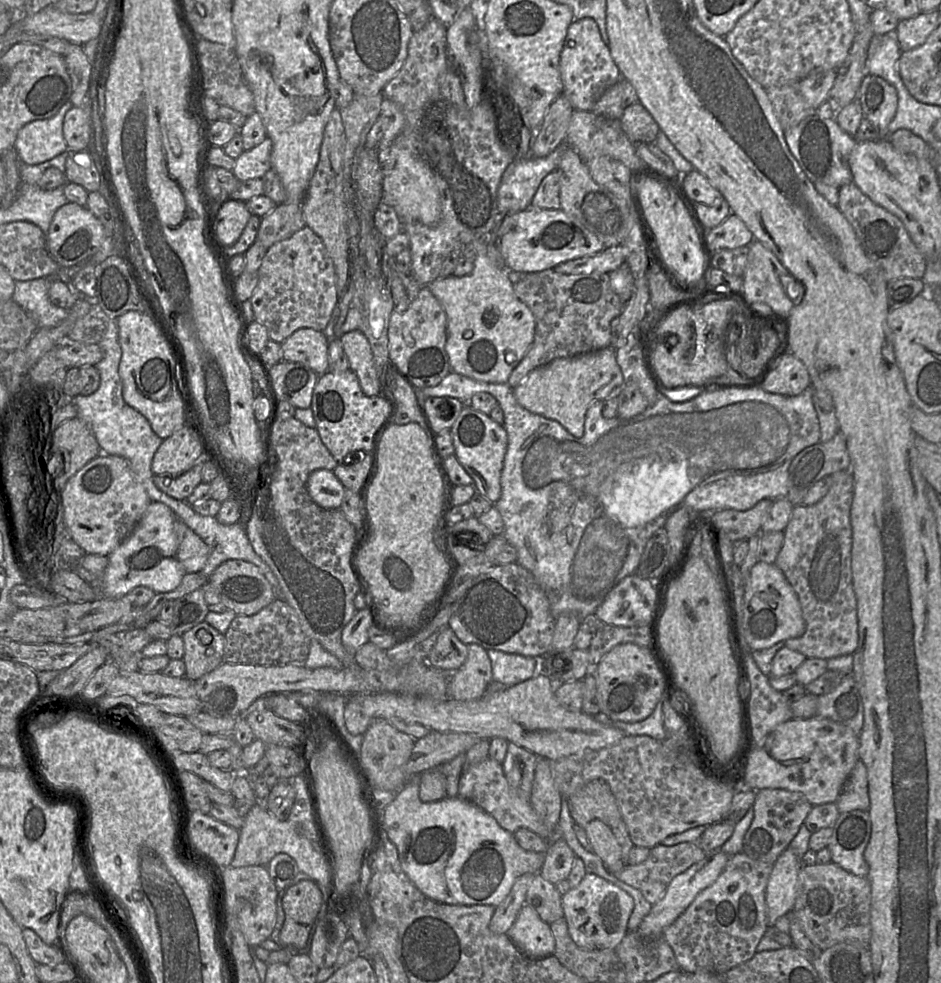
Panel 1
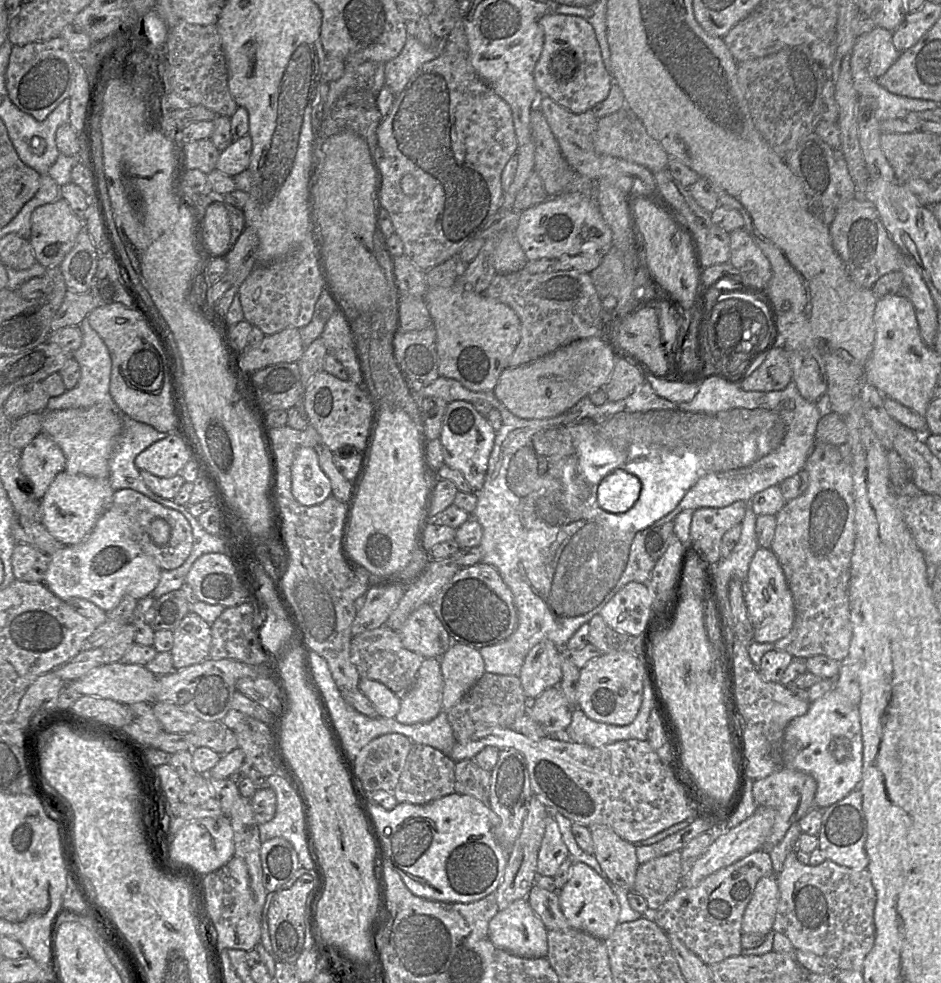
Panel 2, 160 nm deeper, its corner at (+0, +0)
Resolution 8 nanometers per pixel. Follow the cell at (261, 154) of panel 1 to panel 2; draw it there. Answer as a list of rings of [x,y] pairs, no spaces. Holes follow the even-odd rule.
[[[249,134],[233,141],[220,156],[216,169],[233,177],[248,169],[252,152],[252,139]]]

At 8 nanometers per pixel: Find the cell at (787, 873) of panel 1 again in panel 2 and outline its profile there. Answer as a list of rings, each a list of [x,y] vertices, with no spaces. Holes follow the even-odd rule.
[[[776,874],[761,878],[742,918],[742,932],[766,936],[773,930],[779,889]]]

